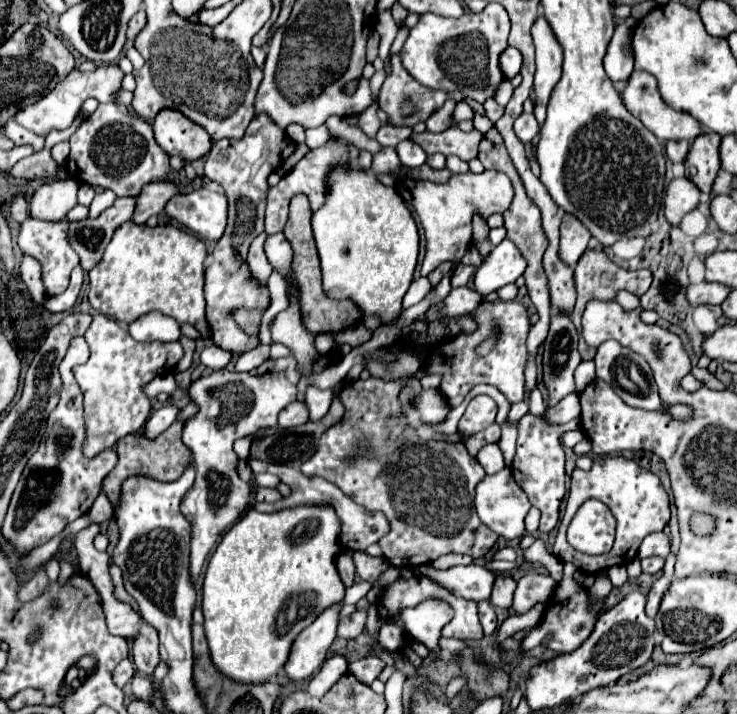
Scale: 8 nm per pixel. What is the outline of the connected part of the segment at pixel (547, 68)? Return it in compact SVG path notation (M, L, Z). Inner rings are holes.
M543 16L537 18L535 26L531 28L531 36L535 42L535 62L537 62L537 72L535 72L535 118L539 124L545 122L545 110L547 102L551 98L551 90L557 86L561 78L561 62L563 62L563 50L547 24Z

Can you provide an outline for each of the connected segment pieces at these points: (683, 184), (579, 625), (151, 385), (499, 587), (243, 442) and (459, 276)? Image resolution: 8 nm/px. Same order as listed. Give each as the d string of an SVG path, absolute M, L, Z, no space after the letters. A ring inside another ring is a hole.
M675 178L671 180L667 192L665 192L665 218L669 224L677 226L681 218L691 212L699 204L699 188L687 180L687 178Z
M571 562L564 563L563 582L557 586L551 602L547 604L545 616L543 616L543 622L549 626L549 632L553 632L551 640L549 640L549 648L553 648L555 652L573 652L575 648L579 648L583 644L583 640L591 634L595 620L597 620L597 612L603 604L603 600L601 600L589 608L587 590L577 586L571 578L576 570L577 568Z
M161 374L161 376L155 376L151 382L147 382L147 386L143 386L143 394L147 394L149 400L153 400L159 392L175 392L177 384L175 384L175 378L173 374Z
M497 574L493 592L491 592L491 604L499 606L499 608L509 608L511 600L513 600L513 590L515 590L517 582L509 576L509 574Z
M247 436L247 438L239 438L235 442L235 452L237 452L237 456L241 460L247 460L249 458L249 446L251 446L253 440L255 440L255 436Z
M457 264L455 272L453 272L453 278L451 278L451 286L453 286L453 288L467 286L469 278L473 276L473 272L475 272L475 266L463 266L463 264Z

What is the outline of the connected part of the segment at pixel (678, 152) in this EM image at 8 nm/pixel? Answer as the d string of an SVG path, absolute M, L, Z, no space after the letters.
M669 140L667 144L665 144L665 152L667 152L667 158L671 160L671 162L683 162L685 160L685 156L687 156L687 152L689 152L689 142L675 142L675 140Z

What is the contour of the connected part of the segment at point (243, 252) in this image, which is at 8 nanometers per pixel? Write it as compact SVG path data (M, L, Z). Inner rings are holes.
M265 114L255 118L241 140L219 140L213 144L207 162L205 176L223 186L229 200L229 222L225 234L215 244L213 262L205 270L205 300L207 300L207 322L215 330L215 344L223 350L243 354L259 346L257 336L249 336L237 322L233 312L239 308L265 312L271 304L271 294L267 286L261 286L251 278L247 266L247 250L253 238L263 232L263 212L267 198L267 176L293 152L295 144L291 138L279 130Z

